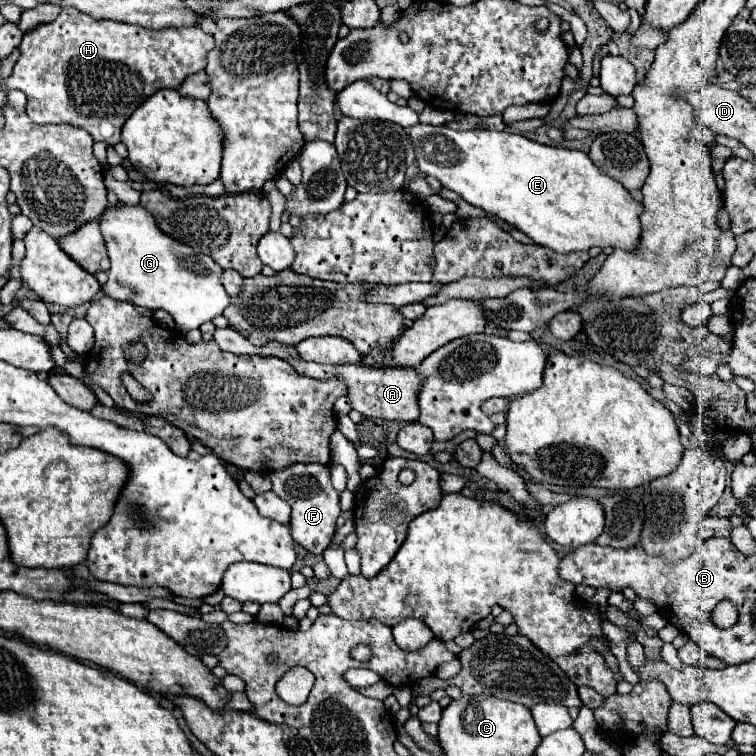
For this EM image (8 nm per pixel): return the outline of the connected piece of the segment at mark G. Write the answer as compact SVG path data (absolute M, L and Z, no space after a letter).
M140 205L106 209L100 217L100 229L110 257L108 283L102 287L104 295L152 311L164 309L172 315L182 333L198 329L232 305L232 297L222 285L224 269L212 257L194 253L188 245L162 235L154 225L154 217Z

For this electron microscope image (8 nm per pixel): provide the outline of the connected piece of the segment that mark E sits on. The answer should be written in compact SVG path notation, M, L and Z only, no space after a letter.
M414 125L408 129L410 141L414 145L416 163L422 175L436 177L442 187L458 193L464 201L474 207L492 213L518 231L526 233L534 243L550 247L556 253L588 251L592 245L598 247L620 247L634 249L640 233L640 213L642 203L636 203L630 193L618 185L612 177L606 177L592 159L582 151L570 151L562 147L548 147L526 139L524 135L508 131L488 131L488 129L468 129L456 131L446 125Z

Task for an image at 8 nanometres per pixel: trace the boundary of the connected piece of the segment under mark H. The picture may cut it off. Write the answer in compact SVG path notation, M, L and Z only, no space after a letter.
M64 7L52 23L38 25L24 35L20 43L20 59L16 61L12 75L4 79L4 89L20 89L28 97L26 113L36 123L68 123L88 131L94 141L116 145L120 143L124 121L138 109L138 105L160 89L178 89L188 75L202 71L206 67L206 53L212 47L212 35L204 33L200 27L170 27L156 31L110 19L96 21L74 7Z

